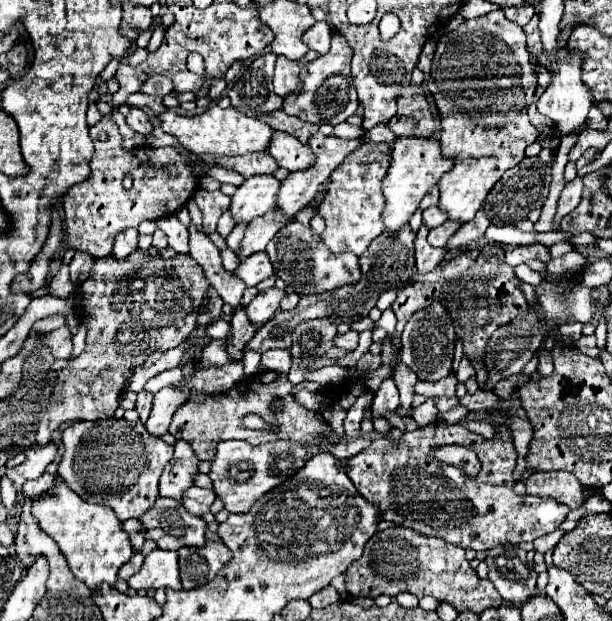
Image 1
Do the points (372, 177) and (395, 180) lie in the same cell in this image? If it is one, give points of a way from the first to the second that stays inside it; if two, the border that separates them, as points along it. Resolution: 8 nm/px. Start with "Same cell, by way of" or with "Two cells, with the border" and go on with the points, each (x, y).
Two cells, with the border (385, 230), (382, 219), (382, 213), (385, 209), (385, 198), (383, 198), (382, 191), (383, 178), (388, 174), (388, 169), (391, 165), (393, 144)

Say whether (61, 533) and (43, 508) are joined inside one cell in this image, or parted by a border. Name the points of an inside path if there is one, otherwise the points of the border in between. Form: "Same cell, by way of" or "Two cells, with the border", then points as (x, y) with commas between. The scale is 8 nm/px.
Same cell, by way of (54, 519)

